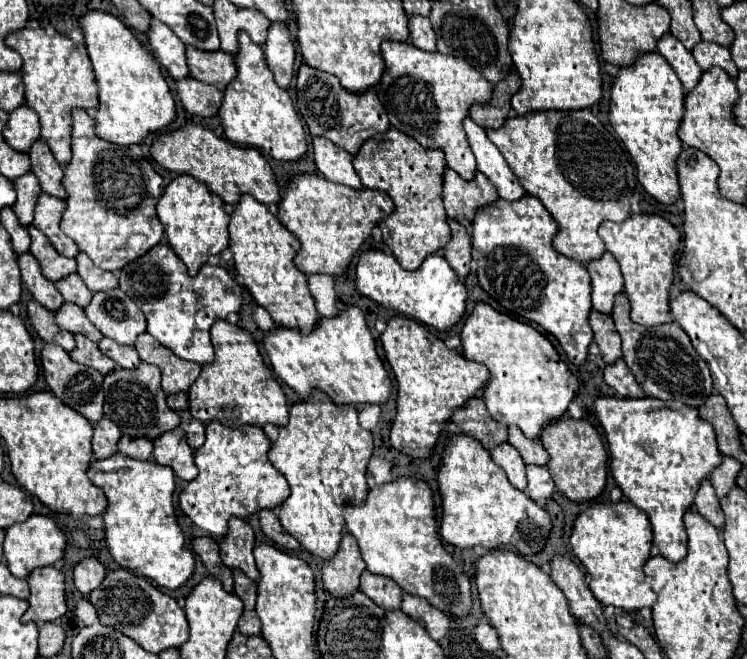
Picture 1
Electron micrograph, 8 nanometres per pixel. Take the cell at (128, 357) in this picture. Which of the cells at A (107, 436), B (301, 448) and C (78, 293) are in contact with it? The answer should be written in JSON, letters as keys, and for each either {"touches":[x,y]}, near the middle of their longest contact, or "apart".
{"A":"apart","B":"apart","C":"apart"}

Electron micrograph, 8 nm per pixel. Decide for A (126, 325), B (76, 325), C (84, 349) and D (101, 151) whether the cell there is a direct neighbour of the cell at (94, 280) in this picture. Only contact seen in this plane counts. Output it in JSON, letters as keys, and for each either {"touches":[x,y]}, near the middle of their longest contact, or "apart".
{"A":{"touches":[105,290]},"B":"apart","C":"apart","D":{"touches":[96,264]}}

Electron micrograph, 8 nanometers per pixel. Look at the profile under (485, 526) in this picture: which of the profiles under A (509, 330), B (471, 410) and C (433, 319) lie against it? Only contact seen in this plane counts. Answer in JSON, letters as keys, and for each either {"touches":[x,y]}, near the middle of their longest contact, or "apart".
{"A":"apart","B":{"touches":[477,441]},"C":"apart"}

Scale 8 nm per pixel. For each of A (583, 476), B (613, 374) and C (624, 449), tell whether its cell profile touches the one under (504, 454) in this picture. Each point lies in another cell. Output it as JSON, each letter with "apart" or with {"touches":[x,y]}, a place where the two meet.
{"A":"apart","B":"apart","C":"apart"}

